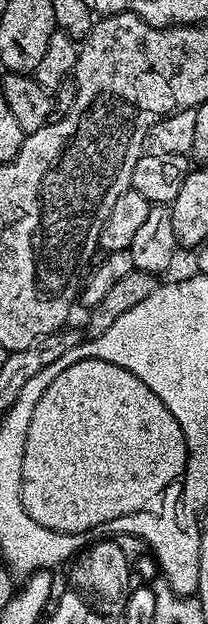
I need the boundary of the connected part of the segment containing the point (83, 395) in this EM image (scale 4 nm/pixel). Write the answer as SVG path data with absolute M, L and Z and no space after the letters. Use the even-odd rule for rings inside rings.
M97 359L66 366L46 386L34 406L26 436L26 454L22 458L20 492L25 509L40 523L64 528L64 532L71 534L76 528L88 528L88 524L96 524L98 520L119 518L140 508L164 488L184 463L184 440L180 440L181 429L176 428L176 421L164 412L162 398L142 378L134 378L130 370Z

